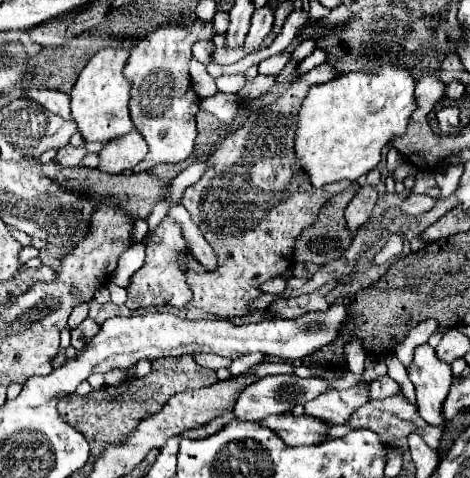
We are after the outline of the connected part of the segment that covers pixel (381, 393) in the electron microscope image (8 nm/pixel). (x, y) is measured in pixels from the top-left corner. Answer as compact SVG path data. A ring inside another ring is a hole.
M380 376L380 378L370 382L370 398L374 398L374 400L386 398L386 396L392 396L398 392L400 392L400 386L390 376Z

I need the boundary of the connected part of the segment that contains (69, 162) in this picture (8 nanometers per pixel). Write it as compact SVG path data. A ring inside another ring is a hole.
M86 142L86 144L82 144L82 146L78 146L78 148L74 148L74 146L64 146L64 148L60 148L60 152L58 152L58 156L56 156L56 162L62 162L64 166L76 166L86 154L90 154L90 152L100 152L102 150L102 142Z

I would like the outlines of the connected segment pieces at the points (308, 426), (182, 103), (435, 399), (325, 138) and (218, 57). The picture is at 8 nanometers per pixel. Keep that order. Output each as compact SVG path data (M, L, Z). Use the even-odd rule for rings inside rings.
M280 414L268 416L260 422L274 430L288 446L306 446L306 444L320 444L326 440L326 434L332 426L328 422L320 422L308 414L294 416L294 414Z
M194 20L192 24L166 24L138 40L124 68L126 78L132 82L130 92L130 116L144 140L148 142L148 156L134 166L132 172L150 170L162 162L182 162L194 150L196 138L196 114L202 98L192 90L190 60L192 44L198 40L214 38L212 22Z
M428 344L418 346L414 360L408 366L408 376L416 386L416 406L420 416L438 428L446 426L444 398L452 386L452 368L436 358L434 348Z
M380 66L376 72L348 72L340 78L334 78L326 84L312 86L308 96L304 98L298 112L298 128L296 128L296 156L302 170L310 176L314 186L324 186L338 180L358 180L378 166L382 158L382 148L398 138L408 128L410 116L416 110L414 98L416 80L410 68L406 66Z
M240 47L233 51L228 51L225 48L216 48L212 54L212 61L221 65L233 64L244 58L245 51L243 47Z

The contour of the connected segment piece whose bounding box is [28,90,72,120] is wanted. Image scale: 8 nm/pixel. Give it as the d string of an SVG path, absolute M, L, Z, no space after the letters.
M30 90L30 92L28 92L28 98L32 98L32 100L38 102L38 104L42 104L42 106L44 106L48 112L52 112L52 114L58 114L58 116L62 116L62 118L72 120L68 94L58 92L58 90Z

